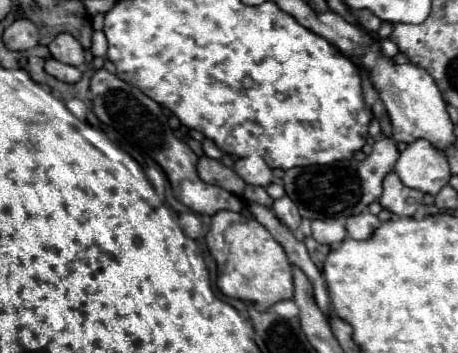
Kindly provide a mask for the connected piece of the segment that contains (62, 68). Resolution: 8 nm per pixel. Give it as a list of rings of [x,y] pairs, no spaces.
[[[47,59],[45,61],[45,71],[49,75],[53,75],[55,79],[65,81],[65,83],[77,83],[81,79],[81,71],[77,67],[67,65],[67,63],[61,63],[57,59]]]

